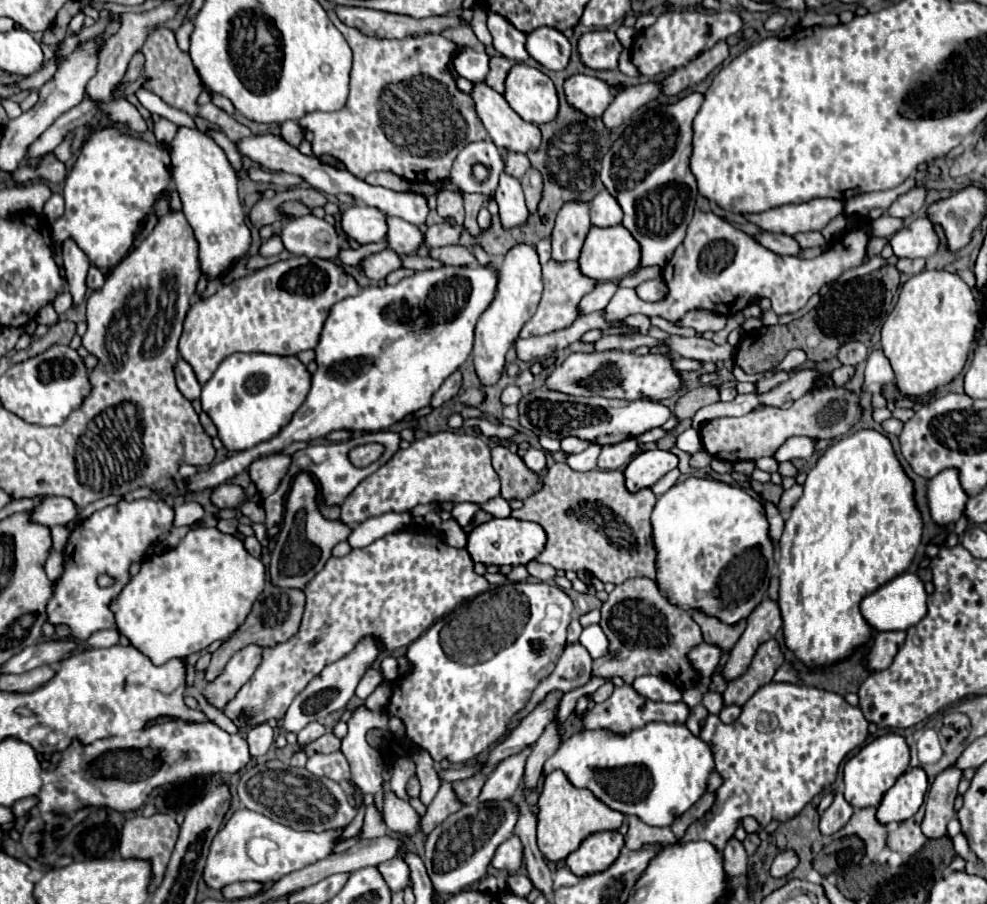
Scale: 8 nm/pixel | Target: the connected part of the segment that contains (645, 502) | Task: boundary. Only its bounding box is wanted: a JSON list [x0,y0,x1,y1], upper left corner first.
[511,463,657,585]

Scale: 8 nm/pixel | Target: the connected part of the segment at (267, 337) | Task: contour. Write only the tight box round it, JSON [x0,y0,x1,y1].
[179,257,359,385]

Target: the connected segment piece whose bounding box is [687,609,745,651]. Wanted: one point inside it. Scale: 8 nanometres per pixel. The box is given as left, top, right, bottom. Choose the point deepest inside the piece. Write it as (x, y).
(714, 630)

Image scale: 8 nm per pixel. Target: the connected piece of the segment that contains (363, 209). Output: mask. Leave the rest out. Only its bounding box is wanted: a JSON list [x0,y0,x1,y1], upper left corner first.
[341,205,387,245]

